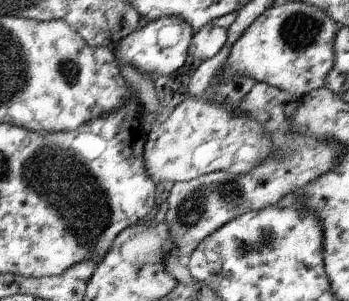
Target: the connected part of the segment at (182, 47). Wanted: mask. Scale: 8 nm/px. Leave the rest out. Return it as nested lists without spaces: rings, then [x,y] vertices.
[[[176,16],[161,17],[126,36],[113,51],[117,59],[135,67],[138,72],[146,72],[153,78],[158,75],[167,76],[178,71],[186,61],[194,34],[193,27],[185,19]]]

